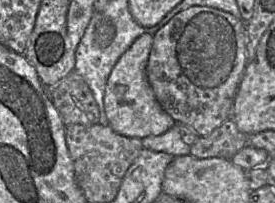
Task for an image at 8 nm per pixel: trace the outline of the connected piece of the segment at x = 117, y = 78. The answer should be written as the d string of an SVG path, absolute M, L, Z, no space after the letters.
M149 33L140 35L120 56L113 67L105 88L104 107L111 128L127 137L158 136L175 124L175 120L161 107L147 80L146 66L153 43Z

